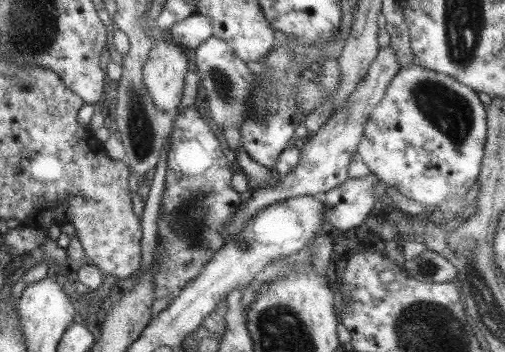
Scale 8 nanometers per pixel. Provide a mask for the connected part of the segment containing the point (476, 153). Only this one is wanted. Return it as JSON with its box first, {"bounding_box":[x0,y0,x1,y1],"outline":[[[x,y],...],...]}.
{"bounding_box":[355,64,487,213],"outline":[[[416,64],[406,66],[406,68],[398,68],[398,72],[394,75],[393,81],[390,81],[389,86],[385,90],[382,99],[370,110],[364,122],[364,130],[362,130],[362,138],[358,140],[355,156],[362,160],[362,163],[369,169],[370,173],[374,173],[378,177],[378,181],[386,183],[388,188],[394,188],[406,198],[416,201],[420,205],[426,207],[428,213],[436,211],[440,205],[444,205],[448,195],[464,195],[474,185],[479,175],[481,160],[483,157],[483,148],[485,137],[487,136],[487,112],[486,107],[478,100],[477,93],[472,89],[461,85],[453,78],[446,77],[440,73],[429,71]]]}

